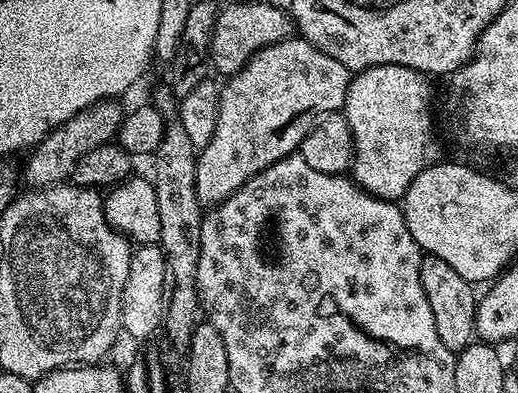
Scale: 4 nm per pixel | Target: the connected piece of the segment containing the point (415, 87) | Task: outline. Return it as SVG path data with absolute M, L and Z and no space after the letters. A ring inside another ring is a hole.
M378 65L352 75L342 108L352 134L350 175L375 199L403 200L406 189L410 189L410 181L414 181L424 167L441 158L440 147L436 144L436 127L432 124L432 83L429 76L402 65Z

